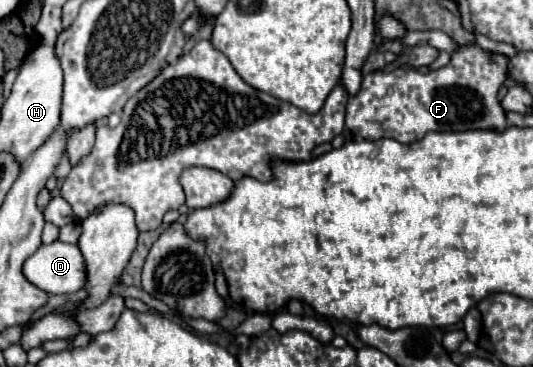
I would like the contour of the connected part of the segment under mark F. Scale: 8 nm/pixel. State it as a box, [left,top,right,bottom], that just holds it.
[345,46,507,144]

